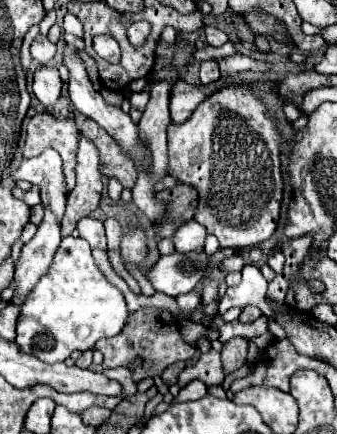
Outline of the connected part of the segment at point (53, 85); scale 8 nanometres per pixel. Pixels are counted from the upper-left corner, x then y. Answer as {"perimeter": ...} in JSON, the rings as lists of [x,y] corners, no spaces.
{"perimeter":[[[39,67],[33,75],[33,93],[37,95],[37,99],[51,111],[53,105],[59,101],[61,97],[61,87],[63,81],[59,77],[59,71],[55,67]]]}

